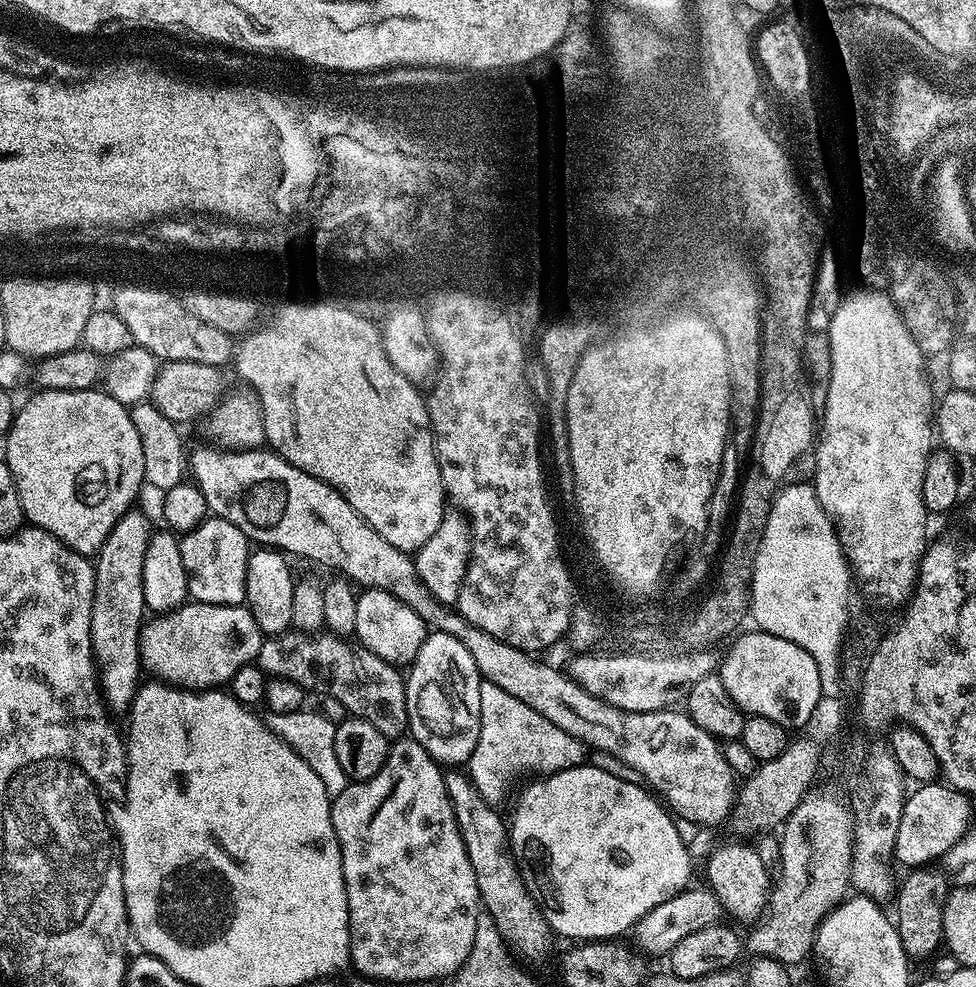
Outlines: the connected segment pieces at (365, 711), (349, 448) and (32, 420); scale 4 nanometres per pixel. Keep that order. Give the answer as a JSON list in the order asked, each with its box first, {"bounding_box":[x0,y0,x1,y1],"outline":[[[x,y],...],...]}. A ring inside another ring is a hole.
[{"bounding_box":[255,630,408,738],"outline":[[[289,630],[280,636],[264,638],[255,663],[269,677],[297,683],[309,693],[328,692],[330,699],[337,700],[348,711],[345,713],[351,714],[355,719],[365,720],[378,726],[378,730],[382,730],[384,736],[400,738],[408,732],[405,677],[402,675],[401,669],[397,665],[386,663],[374,654],[361,650],[355,643],[349,642],[347,639],[331,634],[309,634],[299,630]]]},{"bounding_box":[236,304,446,554],"outline":[[[338,304],[335,308],[290,308],[288,312],[282,313],[278,324],[266,334],[260,334],[249,341],[241,341],[240,350],[236,358],[239,374],[248,381],[247,387],[256,393],[256,399],[260,402],[260,409],[264,415],[264,439],[270,445],[271,451],[282,459],[287,460],[298,470],[313,475],[314,478],[324,480],[334,490],[343,495],[356,513],[390,546],[398,546],[398,550],[415,554],[426,542],[430,541],[434,532],[446,511],[446,493],[440,463],[436,457],[436,438],[432,431],[431,418],[428,416],[428,406],[425,397],[413,381],[407,380],[405,376],[390,362],[390,358],[384,349],[382,332],[379,327],[375,328],[364,316],[351,312],[346,306]]]},{"bounding_box":[3,388,145,558],"outline":[[[87,388],[86,390],[36,390],[33,396],[25,402],[24,405],[15,409],[12,417],[12,425],[8,427],[8,435],[3,441],[4,456],[3,459],[8,465],[10,474],[14,474],[14,482],[18,490],[18,498],[22,502],[24,519],[33,528],[46,530],[54,538],[58,538],[61,544],[65,544],[70,550],[78,554],[92,558],[100,551],[100,547],[106,542],[110,530],[133,507],[136,495],[140,492],[140,487],[145,487],[143,476],[143,456],[142,440],[138,438],[138,432],[134,428],[134,422],[131,421],[129,409],[114,398],[110,398],[104,391],[96,388]]]}]

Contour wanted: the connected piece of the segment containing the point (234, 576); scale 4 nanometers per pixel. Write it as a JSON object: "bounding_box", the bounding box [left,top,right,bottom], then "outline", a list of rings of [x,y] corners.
{"bounding_box":[179,518,250,607],"outline":[[[209,518],[193,532],[183,533],[179,541],[182,566],[186,566],[188,575],[188,595],[193,601],[226,607],[245,603],[250,541],[238,526],[219,518]]]}

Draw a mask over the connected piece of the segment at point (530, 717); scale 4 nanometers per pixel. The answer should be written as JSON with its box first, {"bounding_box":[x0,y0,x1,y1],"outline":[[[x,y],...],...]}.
{"bounding_box":[466,682,586,806],"outline":[[[484,682],[480,685],[480,729],[478,730],[478,746],[474,746],[474,754],[469,758],[466,765],[466,775],[474,782],[478,794],[486,798],[494,806],[508,796],[508,791],[512,788],[515,780],[520,780],[523,776],[527,778],[543,778],[554,772],[561,772],[567,768],[576,768],[586,760],[586,745],[581,740],[566,734],[566,730],[558,730],[550,718],[542,718],[538,710],[530,710],[526,702],[518,702],[514,694],[506,694],[502,686]]]}

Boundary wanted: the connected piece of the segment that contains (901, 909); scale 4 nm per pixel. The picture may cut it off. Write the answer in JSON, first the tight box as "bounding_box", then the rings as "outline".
{"bounding_box":[894,866,950,962],"outline":[[[920,866],[909,871],[912,873],[905,880],[903,877],[899,881],[898,891],[894,897],[894,905],[896,904],[894,923],[898,936],[901,938],[902,948],[909,961],[912,962],[924,959],[927,961],[933,954],[939,953],[944,944],[942,918],[944,917],[944,903],[950,891],[950,884],[944,881],[946,876],[943,871],[937,870],[935,872],[933,868],[935,867]]]}

